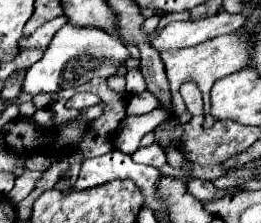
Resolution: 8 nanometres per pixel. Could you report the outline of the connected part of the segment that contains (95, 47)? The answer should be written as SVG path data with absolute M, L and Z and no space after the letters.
M66 23L50 41L44 57L26 71L22 89L30 95L38 95L38 93L56 93L66 87L78 87L92 79L92 71L96 71L96 77L110 77L114 75L114 71L126 65L128 59L130 51L120 37L110 35L104 29L78 27Z

